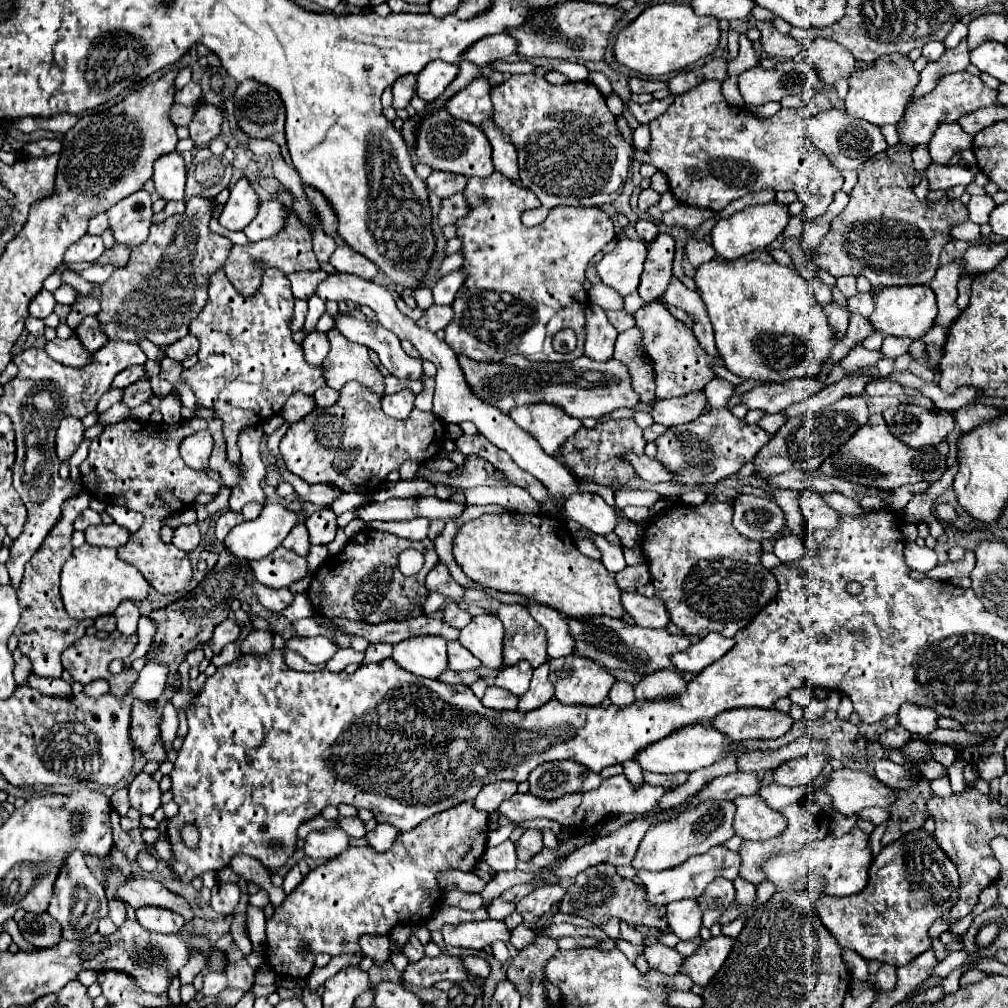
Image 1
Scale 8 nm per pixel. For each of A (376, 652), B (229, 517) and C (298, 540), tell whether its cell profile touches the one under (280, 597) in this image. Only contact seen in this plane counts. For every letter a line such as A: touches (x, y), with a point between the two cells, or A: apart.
A: apart
B: apart
C: apart

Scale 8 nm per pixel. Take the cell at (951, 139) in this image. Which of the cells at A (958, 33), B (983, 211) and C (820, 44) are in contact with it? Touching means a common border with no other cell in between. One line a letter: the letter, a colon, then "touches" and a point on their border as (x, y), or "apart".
A: apart
B: apart
C: apart

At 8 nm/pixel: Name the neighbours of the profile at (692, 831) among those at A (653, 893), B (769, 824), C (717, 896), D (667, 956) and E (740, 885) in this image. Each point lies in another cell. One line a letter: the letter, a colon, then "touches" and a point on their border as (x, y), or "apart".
A: touches (673, 866)
B: touches (733, 817)
C: apart
D: apart
E: apart

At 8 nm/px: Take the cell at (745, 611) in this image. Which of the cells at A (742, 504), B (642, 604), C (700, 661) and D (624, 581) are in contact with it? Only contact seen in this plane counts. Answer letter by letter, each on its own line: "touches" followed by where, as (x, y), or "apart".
A: touches (740, 532)
B: touches (665, 607)
C: touches (719, 634)
D: touches (648, 571)

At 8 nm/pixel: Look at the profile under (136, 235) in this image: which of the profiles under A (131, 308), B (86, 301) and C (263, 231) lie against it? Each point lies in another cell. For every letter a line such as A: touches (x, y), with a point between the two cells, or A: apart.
A: touches (145, 239)
B: apart
C: apart

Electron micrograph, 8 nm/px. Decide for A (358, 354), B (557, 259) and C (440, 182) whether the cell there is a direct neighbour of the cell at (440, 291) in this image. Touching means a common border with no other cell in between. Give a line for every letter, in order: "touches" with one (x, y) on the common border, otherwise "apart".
A: apart
B: touches (462, 285)
C: apart

